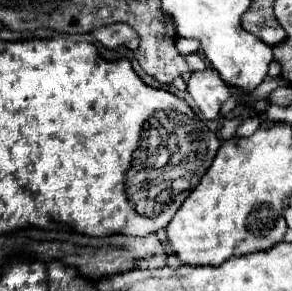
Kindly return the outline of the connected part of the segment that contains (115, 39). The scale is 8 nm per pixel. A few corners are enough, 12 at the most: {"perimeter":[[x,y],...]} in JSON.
{"perimeter":[[125,23],[91,33],[105,49],[137,49],[139,37]]}

